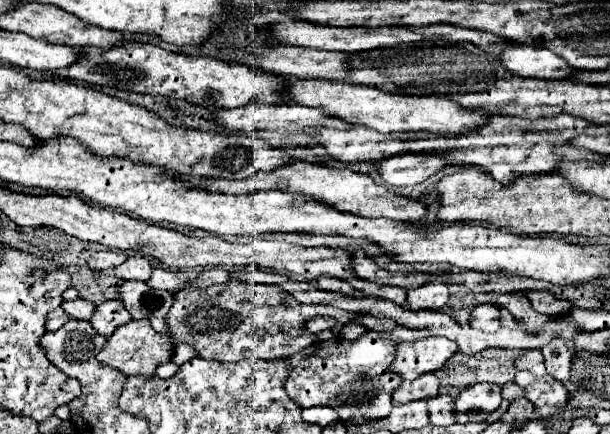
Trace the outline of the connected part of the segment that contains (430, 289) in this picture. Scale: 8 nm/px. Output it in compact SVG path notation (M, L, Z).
M441 282L423 284L417 290L407 292L407 308L409 310L439 310L445 306L449 298L449 290Z

